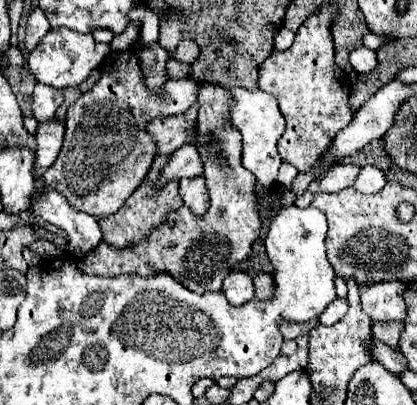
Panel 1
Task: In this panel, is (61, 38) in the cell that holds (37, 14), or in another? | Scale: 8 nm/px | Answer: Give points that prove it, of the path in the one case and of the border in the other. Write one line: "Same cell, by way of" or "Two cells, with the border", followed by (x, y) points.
Two cells, with the border (29, 53), (31, 53), (35, 49), (35, 46), (37, 46), (37, 44), (47, 35), (47, 32), (49, 32), (50, 29)

